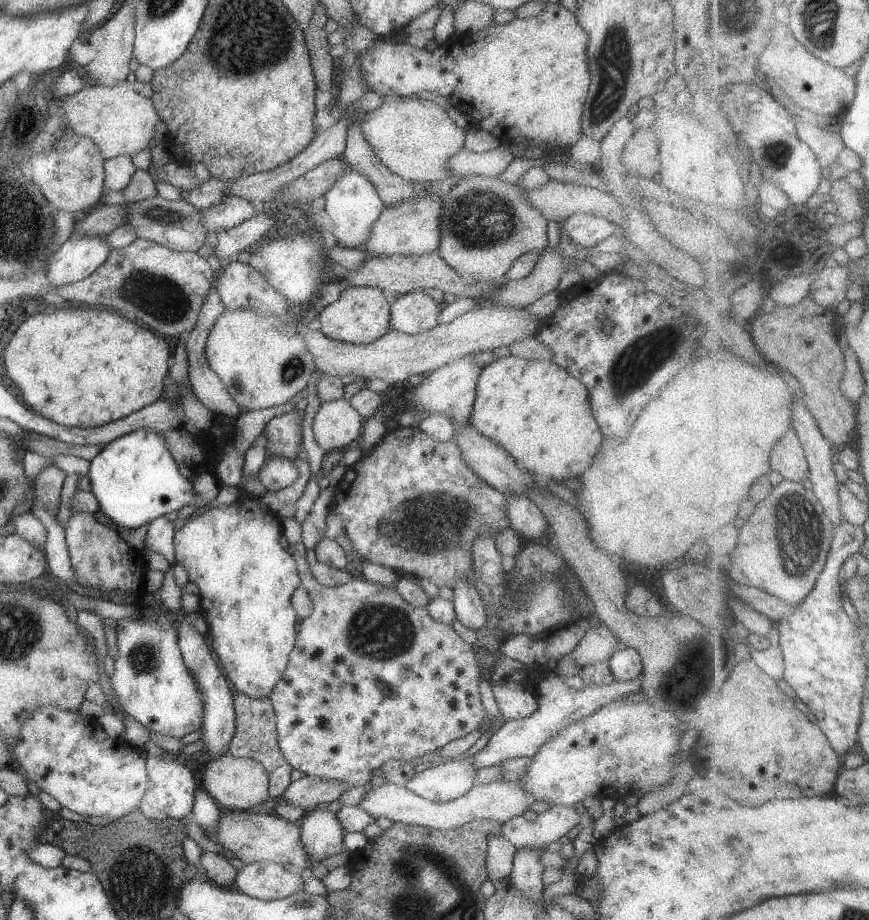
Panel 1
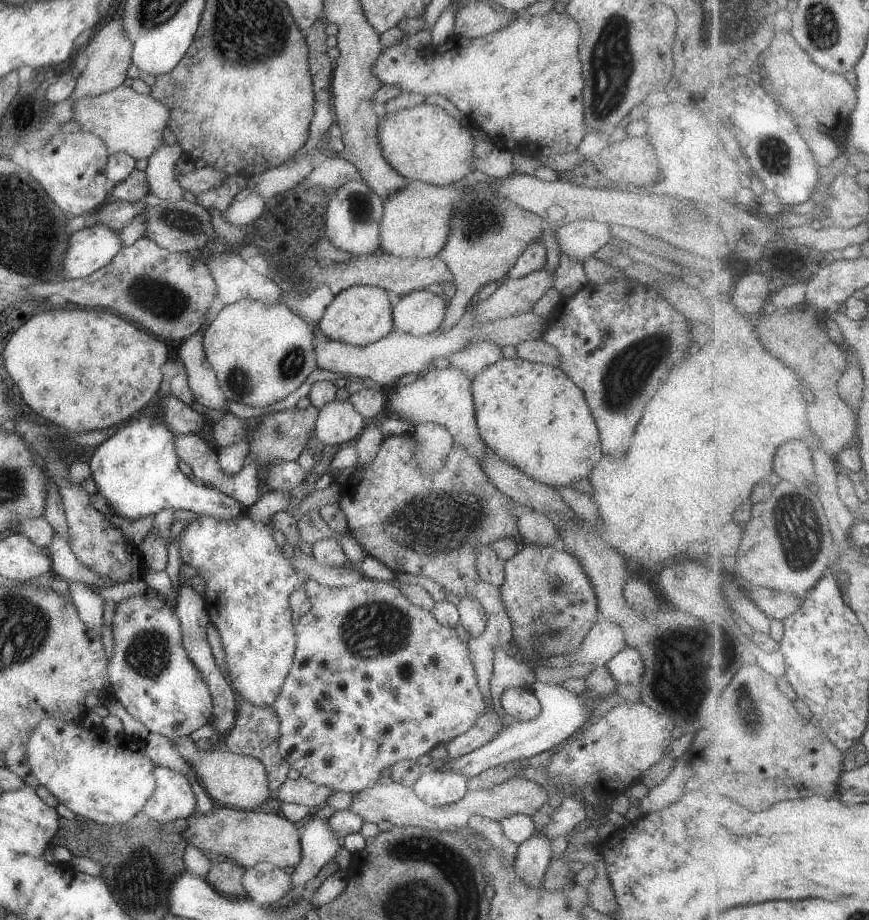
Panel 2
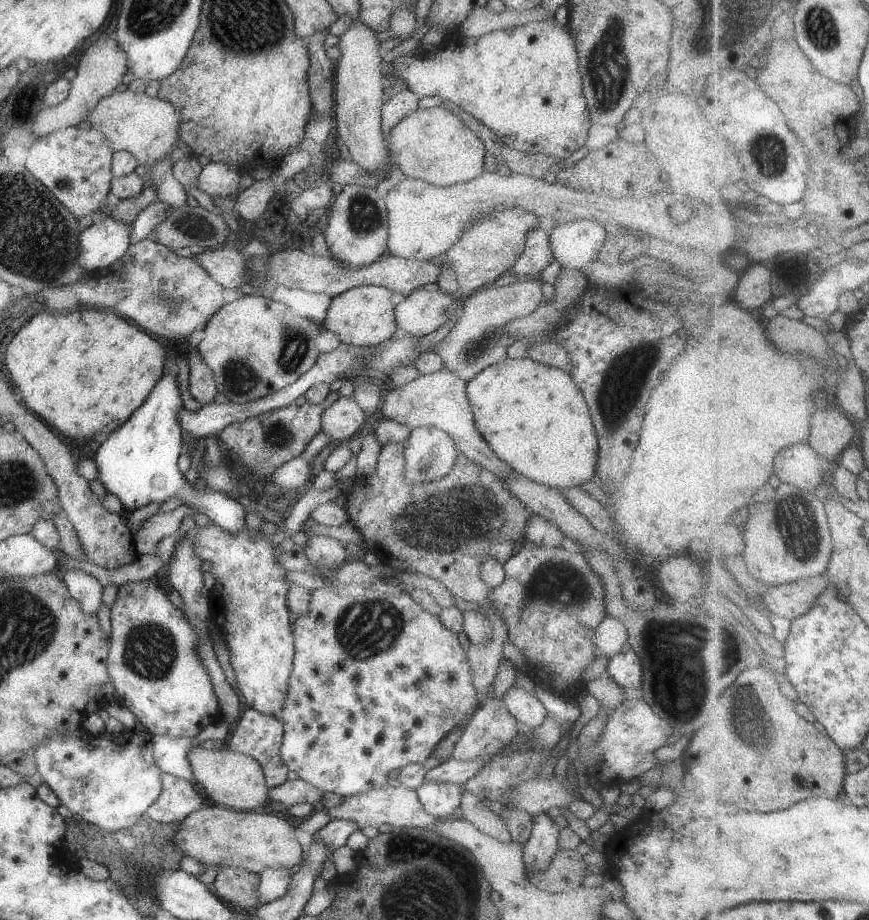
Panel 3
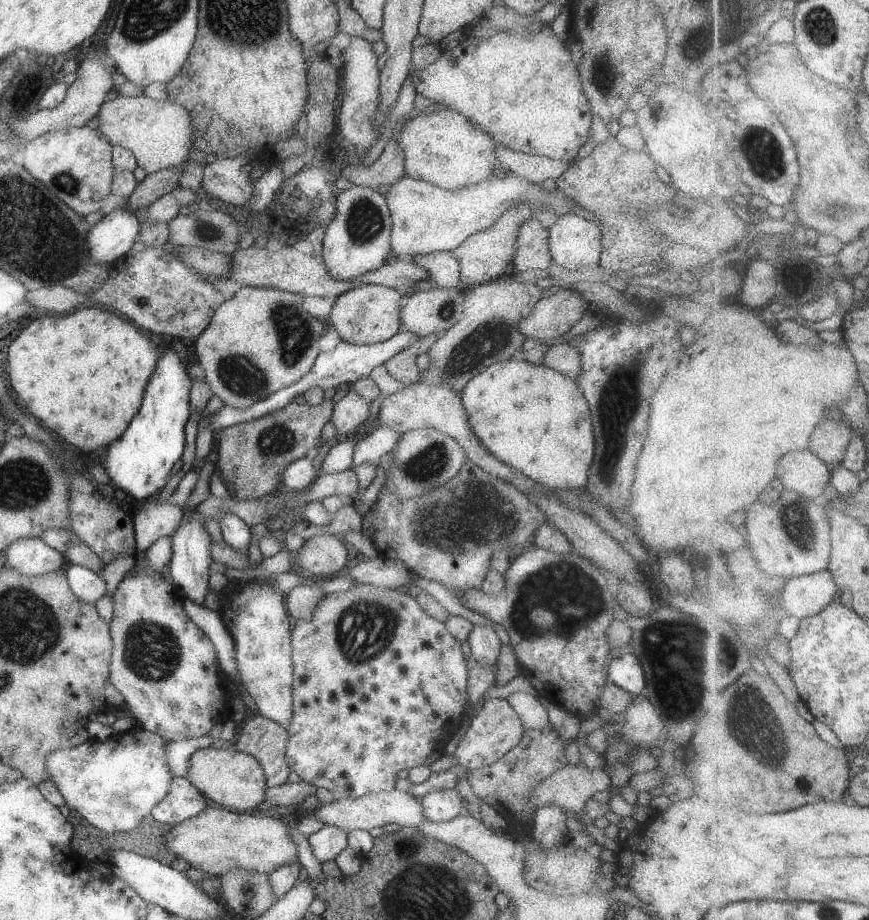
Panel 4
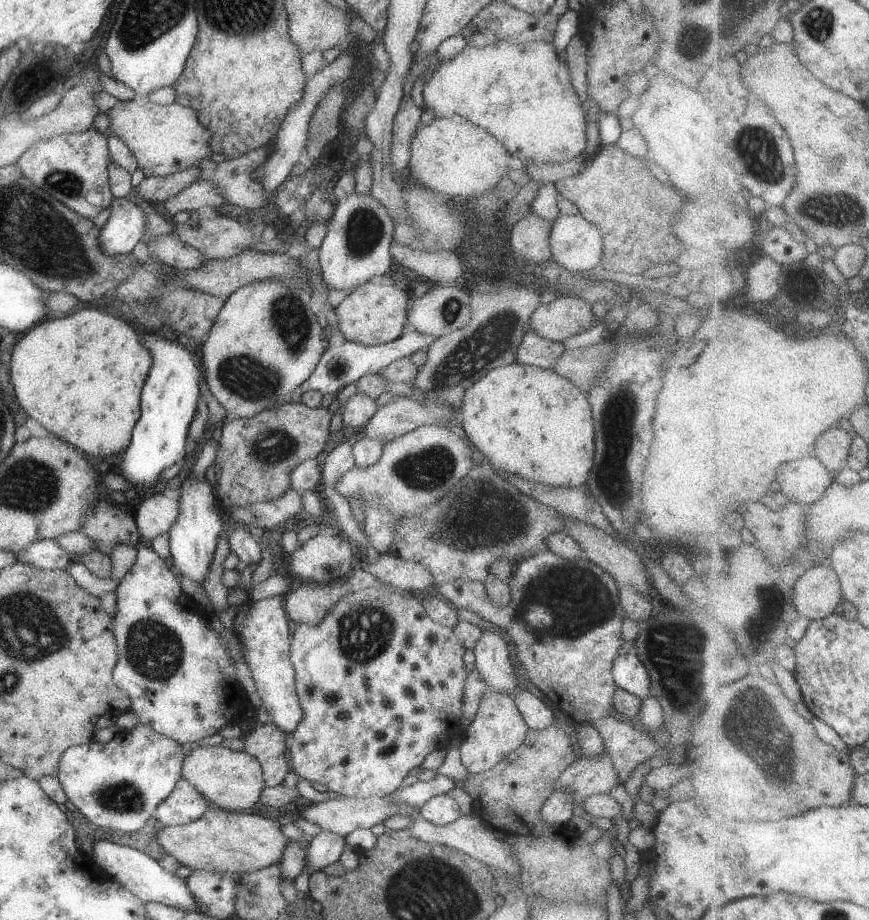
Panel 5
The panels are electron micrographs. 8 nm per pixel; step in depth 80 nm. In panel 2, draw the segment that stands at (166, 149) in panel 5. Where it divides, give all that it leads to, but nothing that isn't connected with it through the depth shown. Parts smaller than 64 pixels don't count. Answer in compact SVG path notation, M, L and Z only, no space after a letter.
M121 84L113 90L95 96L81 97L72 104L71 120L78 122L81 130L97 135L105 143L109 155L123 152L135 160L148 159L153 151L164 144L161 141L161 131L167 127L167 119L168 108L163 103L155 100L150 94L137 93L131 86L125 87Z

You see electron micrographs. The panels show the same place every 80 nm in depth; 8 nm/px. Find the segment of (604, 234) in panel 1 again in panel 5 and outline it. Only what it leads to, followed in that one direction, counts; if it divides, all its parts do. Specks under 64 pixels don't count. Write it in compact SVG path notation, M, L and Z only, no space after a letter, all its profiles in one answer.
M559 214L551 223L551 259L570 273L599 266L601 234L592 222L580 215Z

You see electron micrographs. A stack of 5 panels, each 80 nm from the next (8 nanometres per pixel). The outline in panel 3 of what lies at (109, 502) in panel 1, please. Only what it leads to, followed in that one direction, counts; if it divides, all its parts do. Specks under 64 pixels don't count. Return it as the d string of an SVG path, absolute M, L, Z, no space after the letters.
M163 370L163 374L155 381L153 388L150 388L143 404L136 408L119 428L99 439L100 445L93 459L97 467L97 479L105 487L107 495L115 495L120 500L124 513L126 510L131 512L131 510L145 506L150 502L163 502L168 498L177 497L180 498L181 505L188 506L187 508L191 512L195 510L195 512L203 513L208 516L213 524L219 525L228 533L237 535L246 524L244 521L246 513L242 505L209 488L201 491L195 490L192 484L189 484L183 478L183 474L177 470L177 457L180 455L181 448L183 448L181 445L182 428L178 417L181 408L181 398L179 397L175 375Z

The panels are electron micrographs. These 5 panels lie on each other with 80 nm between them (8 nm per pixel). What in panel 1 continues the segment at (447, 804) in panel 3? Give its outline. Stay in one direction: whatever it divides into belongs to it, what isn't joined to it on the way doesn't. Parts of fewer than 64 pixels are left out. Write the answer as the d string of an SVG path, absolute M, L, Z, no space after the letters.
M470 752L414 773L404 787L429 802L445 803L464 796L473 786L476 769Z

